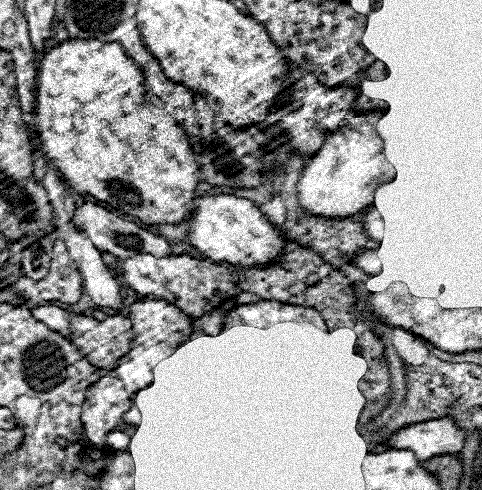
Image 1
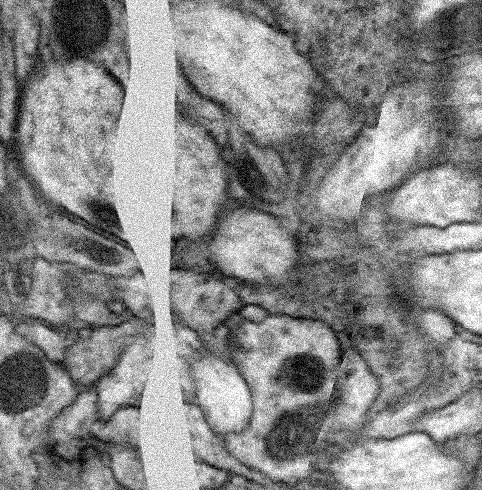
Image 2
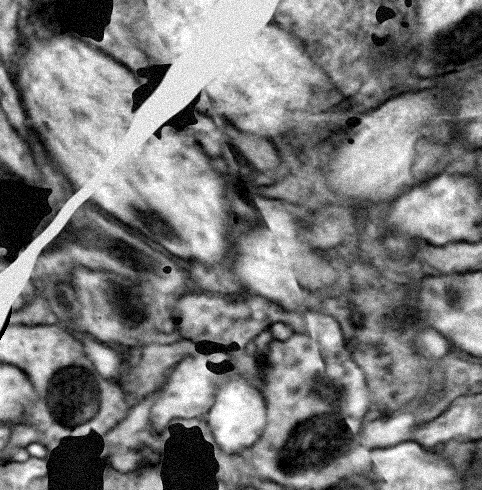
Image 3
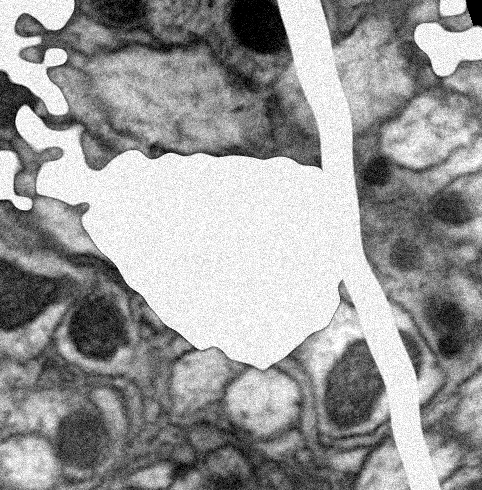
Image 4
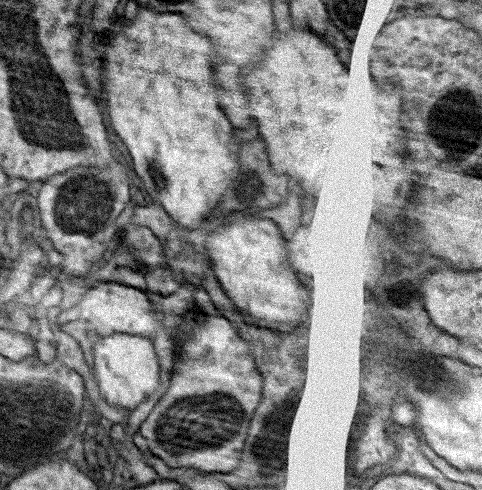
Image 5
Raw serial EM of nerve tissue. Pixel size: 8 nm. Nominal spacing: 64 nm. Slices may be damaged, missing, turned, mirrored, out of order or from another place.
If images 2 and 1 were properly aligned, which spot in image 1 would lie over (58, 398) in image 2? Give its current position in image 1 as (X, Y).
(81, 381)

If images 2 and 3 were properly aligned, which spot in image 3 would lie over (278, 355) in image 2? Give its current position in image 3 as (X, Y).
(299, 369)

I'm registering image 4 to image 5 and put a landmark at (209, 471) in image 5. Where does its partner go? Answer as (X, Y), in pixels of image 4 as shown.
(431, 397)

